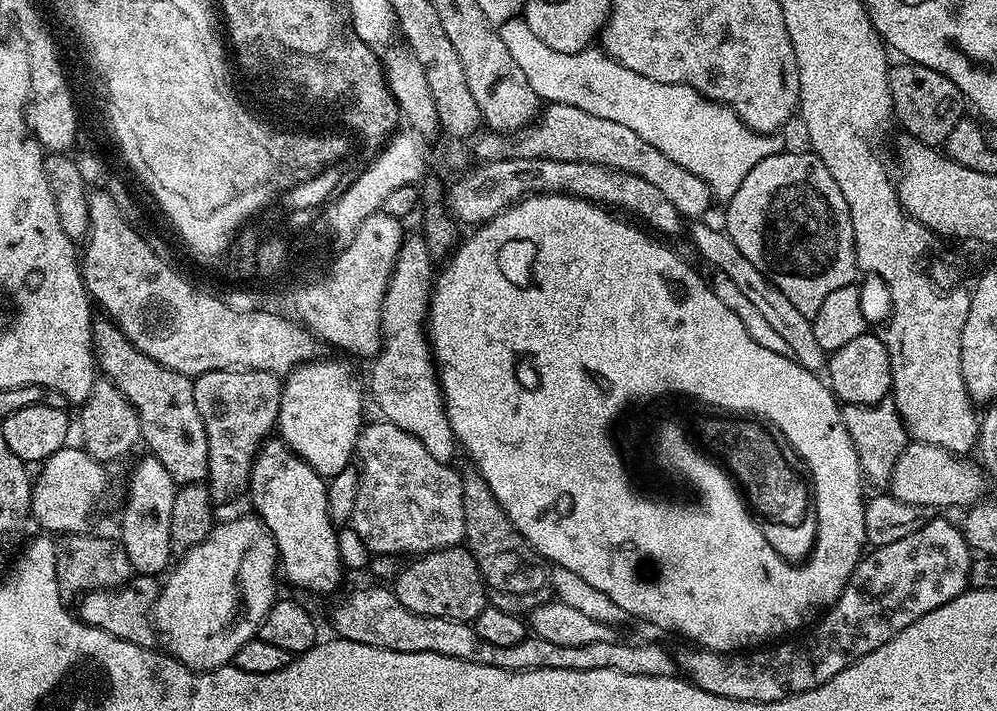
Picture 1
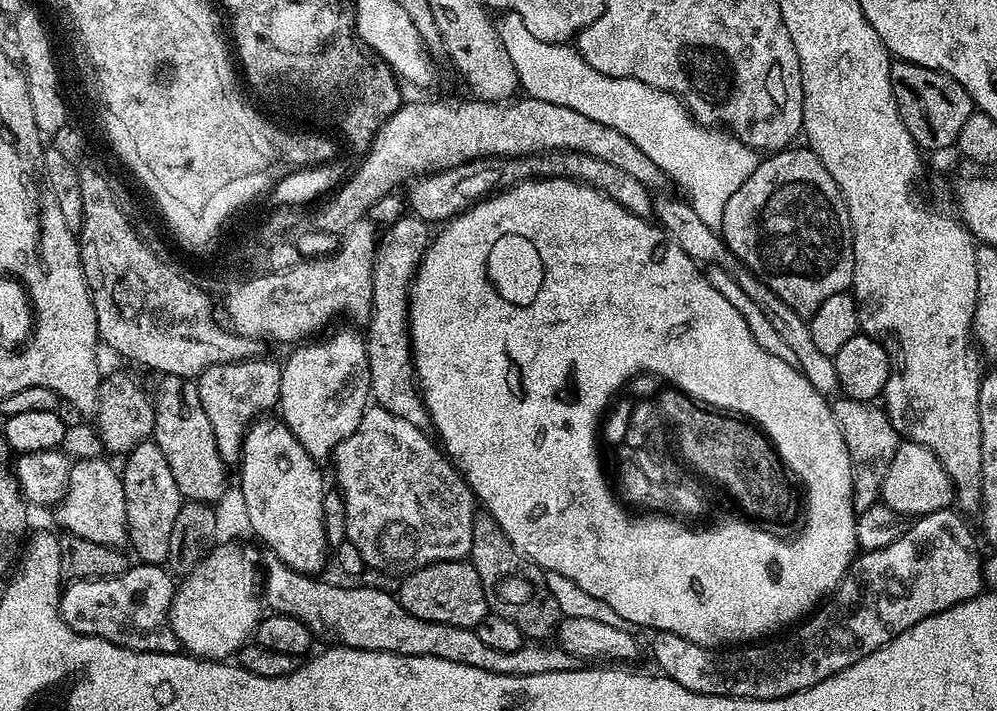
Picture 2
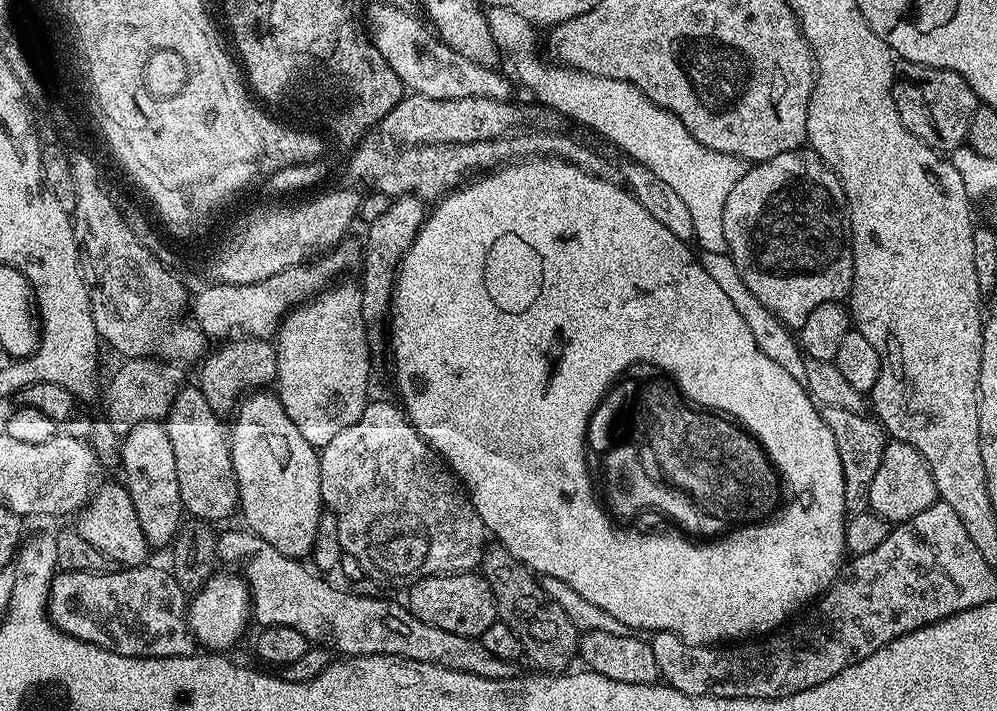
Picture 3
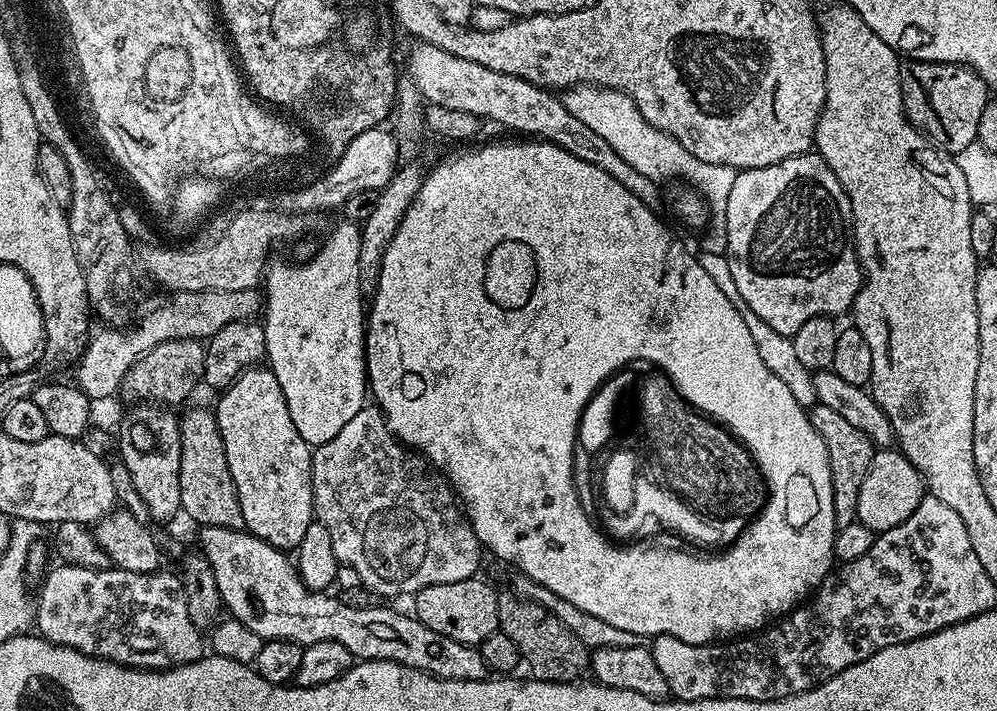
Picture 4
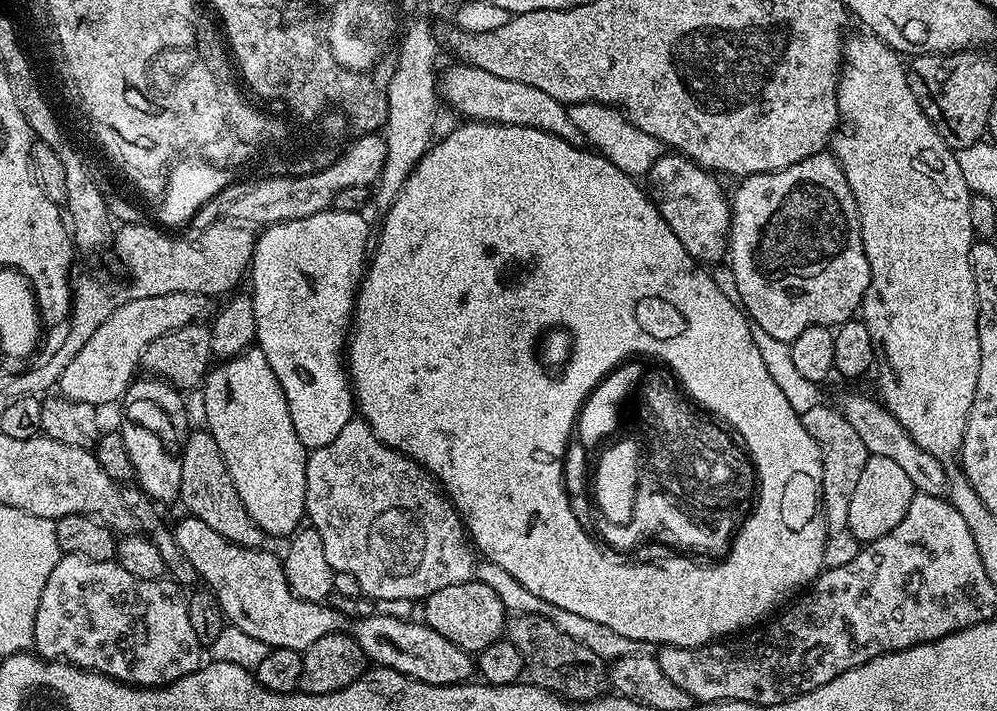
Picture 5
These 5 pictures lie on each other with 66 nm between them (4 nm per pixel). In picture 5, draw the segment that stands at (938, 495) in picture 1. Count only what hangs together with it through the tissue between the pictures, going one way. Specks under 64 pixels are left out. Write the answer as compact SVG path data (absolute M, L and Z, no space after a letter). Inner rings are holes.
M869 456L866 466L862 466L858 486L854 486L854 495L850 497L847 531L862 542L890 534L890 530L894 530L894 526L898 526L898 522L906 518L906 510L910 510L913 495L914 489L909 476L891 458Z

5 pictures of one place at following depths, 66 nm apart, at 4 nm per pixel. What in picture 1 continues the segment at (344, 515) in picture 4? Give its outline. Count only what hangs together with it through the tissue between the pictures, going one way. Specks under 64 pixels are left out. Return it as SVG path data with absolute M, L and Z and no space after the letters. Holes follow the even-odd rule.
M377 419L377 424L372 424L363 429L360 433L358 441L358 471L360 474L360 485L358 486L358 494L354 502L354 510L352 511L352 519L350 527L358 534L358 538L362 538L362 542L366 542L369 553L380 556L396 556L399 552L412 552L411 554L423 554L425 552L433 552L439 548L455 548L464 544L464 531L466 530L466 518L464 517L464 507L462 506L462 476L458 471L448 468L447 463L441 462L438 458L434 458L434 454L430 454L430 450L426 450L426 446L422 446L422 442L418 442L418 438L414 438L414 434L406 434L406 430L402 430L398 426L394 426L388 420Z

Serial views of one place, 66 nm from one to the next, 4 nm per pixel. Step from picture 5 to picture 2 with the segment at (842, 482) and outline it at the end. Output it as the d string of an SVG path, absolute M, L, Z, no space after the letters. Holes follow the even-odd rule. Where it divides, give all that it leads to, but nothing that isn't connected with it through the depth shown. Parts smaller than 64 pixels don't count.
M836 398L831 401L831 406L834 418L842 430L846 450L850 454L852 501L854 510L859 514L862 510L870 510L870 506L881 503L882 478L886 478L886 470L902 442L902 437L894 430L888 413L875 403Z

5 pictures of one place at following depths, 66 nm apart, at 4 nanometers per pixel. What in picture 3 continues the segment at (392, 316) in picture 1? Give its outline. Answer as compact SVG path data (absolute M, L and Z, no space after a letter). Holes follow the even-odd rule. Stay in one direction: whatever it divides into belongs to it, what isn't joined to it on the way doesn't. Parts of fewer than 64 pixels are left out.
M409 194L395 197L392 205L386 210L386 214L382 214L382 218L378 218L372 224L367 225L366 231L368 233L364 236L364 261L360 264L358 283L360 285L360 293L362 294L362 314L364 315L364 327L368 330L369 345L376 346L380 336L382 340L382 329L385 327L392 306L392 287L396 281L396 270L400 267L400 259L404 257L404 252L410 250L410 246L414 242L414 238L424 224L425 219L425 201Z

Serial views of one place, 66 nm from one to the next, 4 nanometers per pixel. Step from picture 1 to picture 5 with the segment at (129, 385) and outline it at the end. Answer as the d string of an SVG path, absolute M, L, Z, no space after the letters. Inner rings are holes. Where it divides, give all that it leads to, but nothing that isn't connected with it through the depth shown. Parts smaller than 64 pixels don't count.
M207 430L189 431L182 449L182 486L180 487L181 505L185 504L187 515L197 516L210 530L218 530L222 538L234 542L238 546L260 548L265 543L264 531L246 514L242 502L238 498L238 490L234 490L234 482L226 470L226 462L222 458L222 450L218 450L218 442Z

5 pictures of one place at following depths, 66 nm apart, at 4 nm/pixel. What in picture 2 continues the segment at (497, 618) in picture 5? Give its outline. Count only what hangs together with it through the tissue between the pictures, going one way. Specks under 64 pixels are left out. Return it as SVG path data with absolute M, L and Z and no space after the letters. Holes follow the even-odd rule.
M467 559L447 560L430 566L422 566L418 570L407 573L403 577L398 591L400 605L414 618L422 618L426 622L442 622L446 626L476 629L478 622L490 614L488 599L482 590L482 578L478 578L478 570Z

